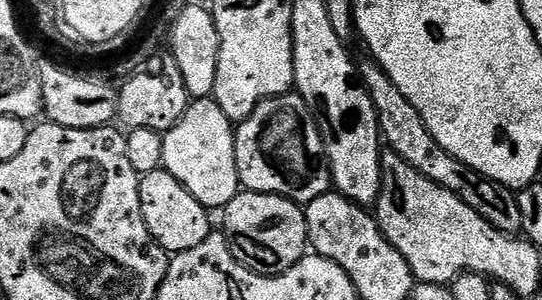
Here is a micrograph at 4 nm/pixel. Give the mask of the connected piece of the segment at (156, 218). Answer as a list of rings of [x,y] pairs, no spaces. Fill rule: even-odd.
[[[162,169],[142,176],[139,181],[139,192],[141,193],[141,217],[145,217],[145,225],[149,225],[149,233],[157,241],[157,245],[161,245],[164,251],[172,256],[185,253],[189,249],[201,245],[201,241],[205,241],[205,237],[213,234],[211,227],[211,219],[208,208],[201,205],[201,201],[197,201],[197,197],[193,197],[193,193],[189,193],[189,189],[185,189],[185,185],[181,185],[181,181],[177,181],[177,177],[173,177],[169,172]]]

